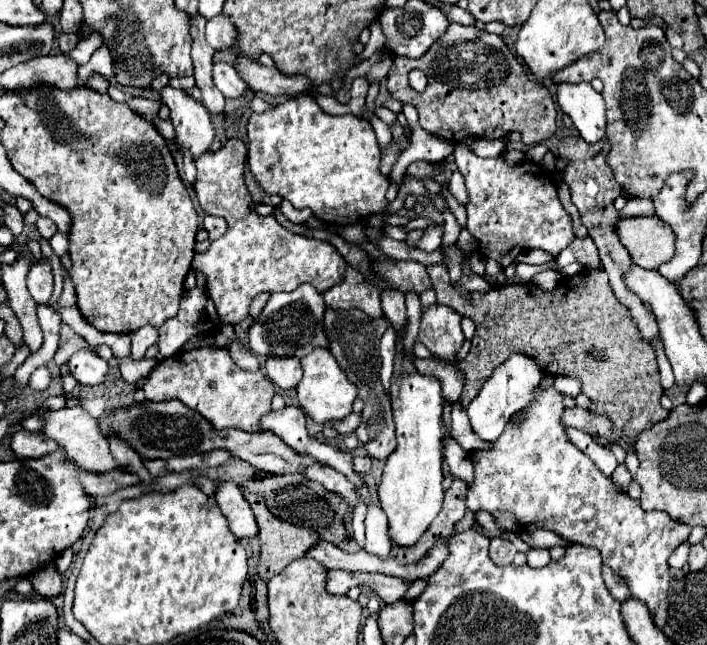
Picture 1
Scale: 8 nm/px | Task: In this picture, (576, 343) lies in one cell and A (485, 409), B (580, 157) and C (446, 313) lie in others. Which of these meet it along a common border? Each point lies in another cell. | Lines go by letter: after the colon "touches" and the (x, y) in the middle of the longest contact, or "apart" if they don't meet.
A: touches (499, 366)
B: touches (624, 306)
C: touches (451, 307)

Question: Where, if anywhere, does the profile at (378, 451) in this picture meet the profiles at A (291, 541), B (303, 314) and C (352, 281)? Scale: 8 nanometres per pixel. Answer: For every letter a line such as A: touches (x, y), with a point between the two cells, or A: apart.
A: apart
B: touches (323, 328)
C: touches (355, 308)

